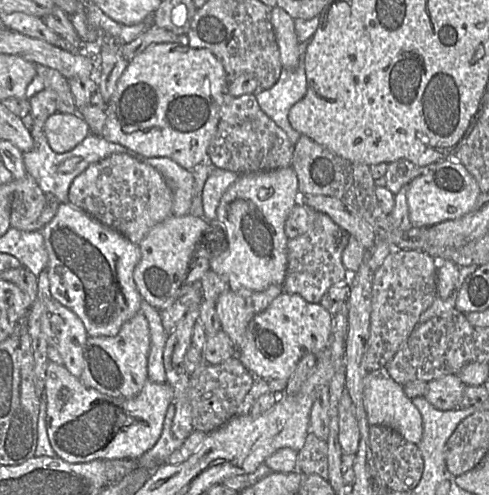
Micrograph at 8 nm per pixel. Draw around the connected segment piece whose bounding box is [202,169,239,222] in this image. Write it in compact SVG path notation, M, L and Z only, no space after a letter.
M214 169L208 176L202 191L203 218L212 222L216 220L216 210L220 199L239 174L223 169Z

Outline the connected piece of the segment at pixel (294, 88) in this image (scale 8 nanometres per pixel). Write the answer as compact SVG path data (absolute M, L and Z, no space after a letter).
M301 56L301 61L297 68L286 69L283 67L279 80L271 88L267 90L258 90L255 93L255 98L261 110L287 134L293 145L299 140L301 134L290 125L288 113L291 107L305 96L306 92L307 79Z

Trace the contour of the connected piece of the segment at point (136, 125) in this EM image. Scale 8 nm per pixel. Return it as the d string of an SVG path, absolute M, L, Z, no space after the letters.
M187 39L181 42L157 43L149 45L140 54L129 61L125 71L119 78L115 92L111 96L106 106L106 120L100 137L106 141L120 144L141 156L167 157L187 171L193 170L197 165L202 163L207 157L207 151L211 139L213 138L220 118L220 107L227 89L227 75L222 63L208 49L192 48L188 46Z

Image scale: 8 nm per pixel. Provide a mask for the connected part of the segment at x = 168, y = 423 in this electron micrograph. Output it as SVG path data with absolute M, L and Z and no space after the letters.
M171 404L165 416L162 434L154 447L139 458L138 465L140 467L154 471L156 468L165 464L171 453L184 443L185 440L178 439L171 433L174 414L175 407Z

